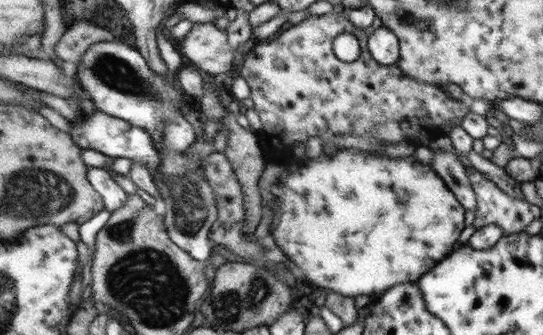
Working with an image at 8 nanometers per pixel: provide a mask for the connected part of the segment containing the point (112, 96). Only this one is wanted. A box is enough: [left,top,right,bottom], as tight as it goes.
[76,40,187,152]

